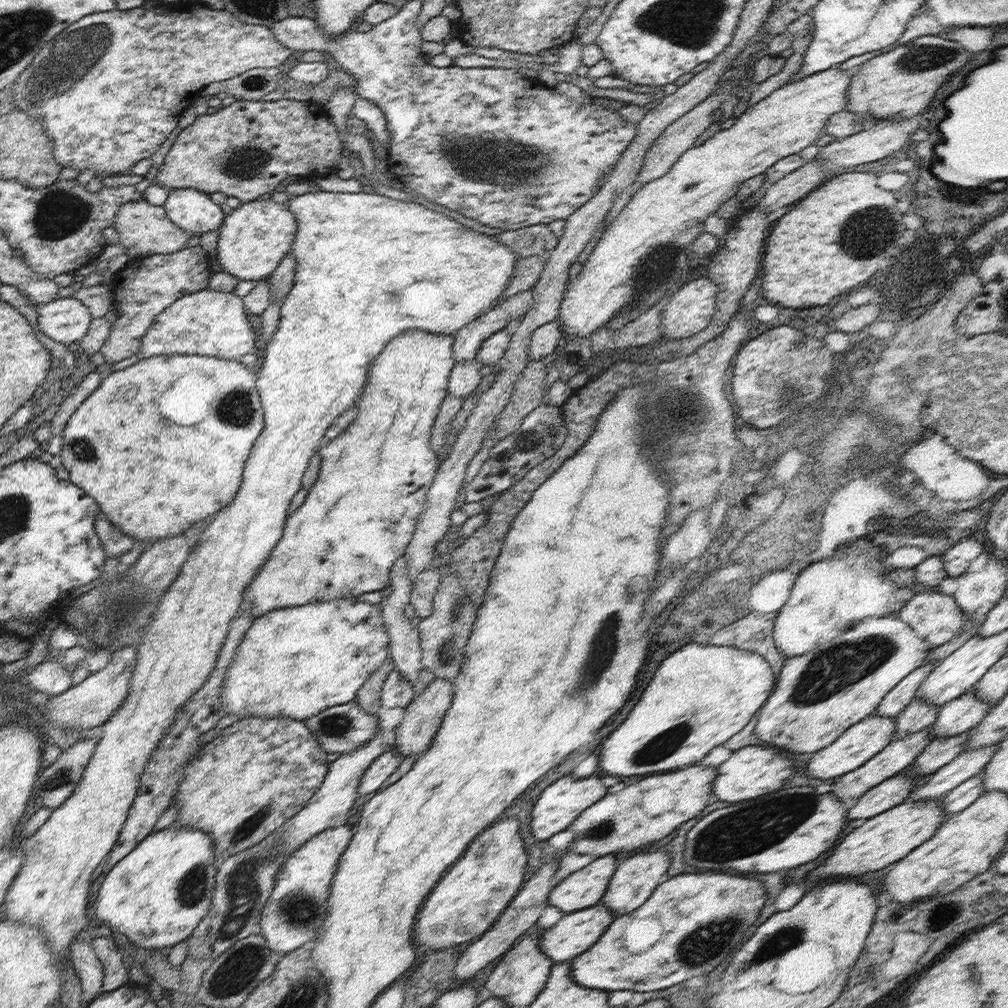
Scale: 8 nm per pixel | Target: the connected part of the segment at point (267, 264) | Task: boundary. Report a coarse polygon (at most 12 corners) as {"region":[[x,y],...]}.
{"region":[[272,199],[241,203],[218,230],[217,261],[266,280],[297,222]]}

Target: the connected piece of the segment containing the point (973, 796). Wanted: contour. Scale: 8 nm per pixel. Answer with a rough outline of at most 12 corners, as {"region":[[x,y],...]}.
{"region":[[975,774],[944,798],[943,813],[950,816],[970,807],[984,791]]}

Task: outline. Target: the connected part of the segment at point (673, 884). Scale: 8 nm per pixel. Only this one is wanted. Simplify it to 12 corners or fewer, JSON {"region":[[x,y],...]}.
{"region":[[674,876],[574,960],[588,988],[710,974],[758,920],[764,884]]}

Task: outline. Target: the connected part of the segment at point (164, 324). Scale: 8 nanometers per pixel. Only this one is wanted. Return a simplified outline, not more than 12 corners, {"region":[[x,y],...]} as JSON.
{"region":[[234,291],[186,294],[144,334],[139,358],[255,351]]}

